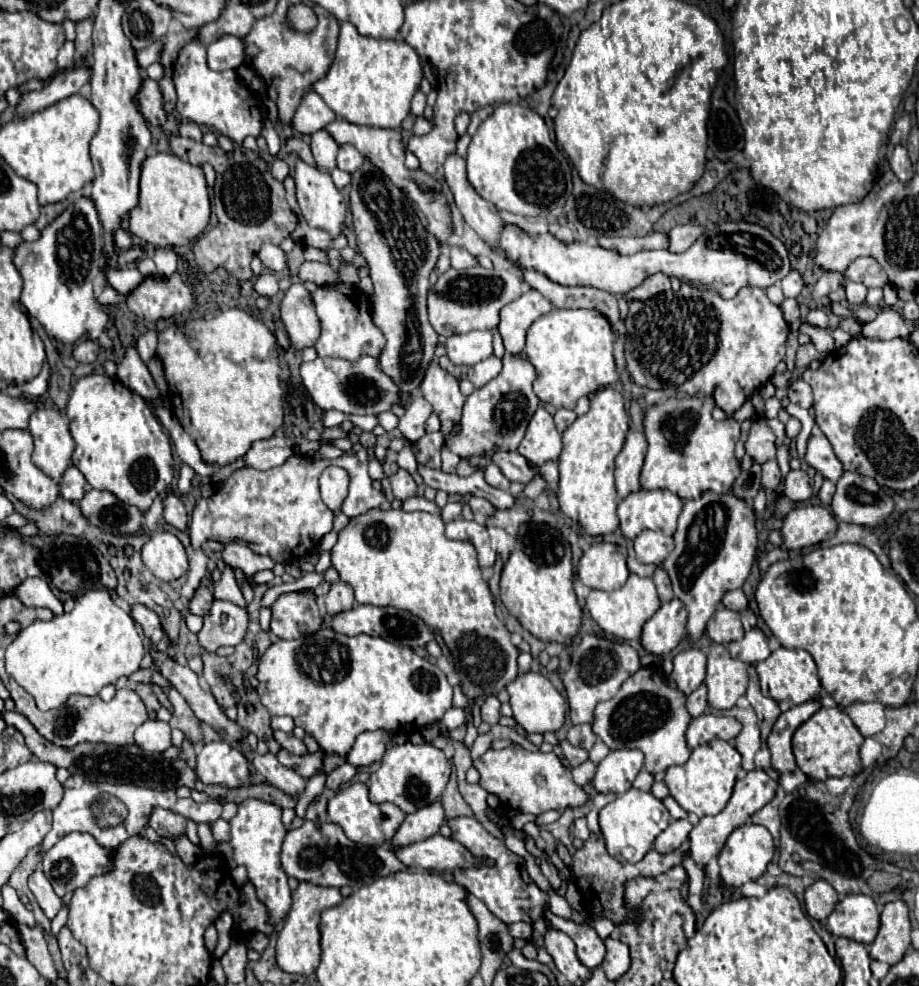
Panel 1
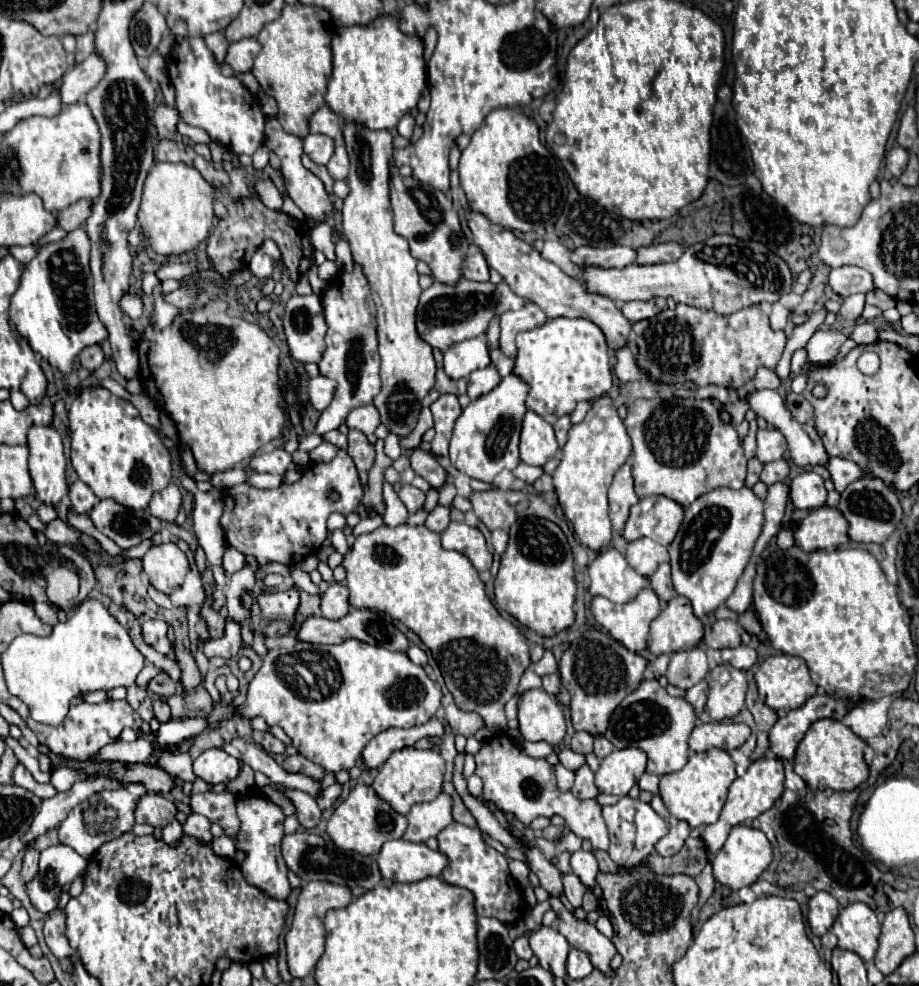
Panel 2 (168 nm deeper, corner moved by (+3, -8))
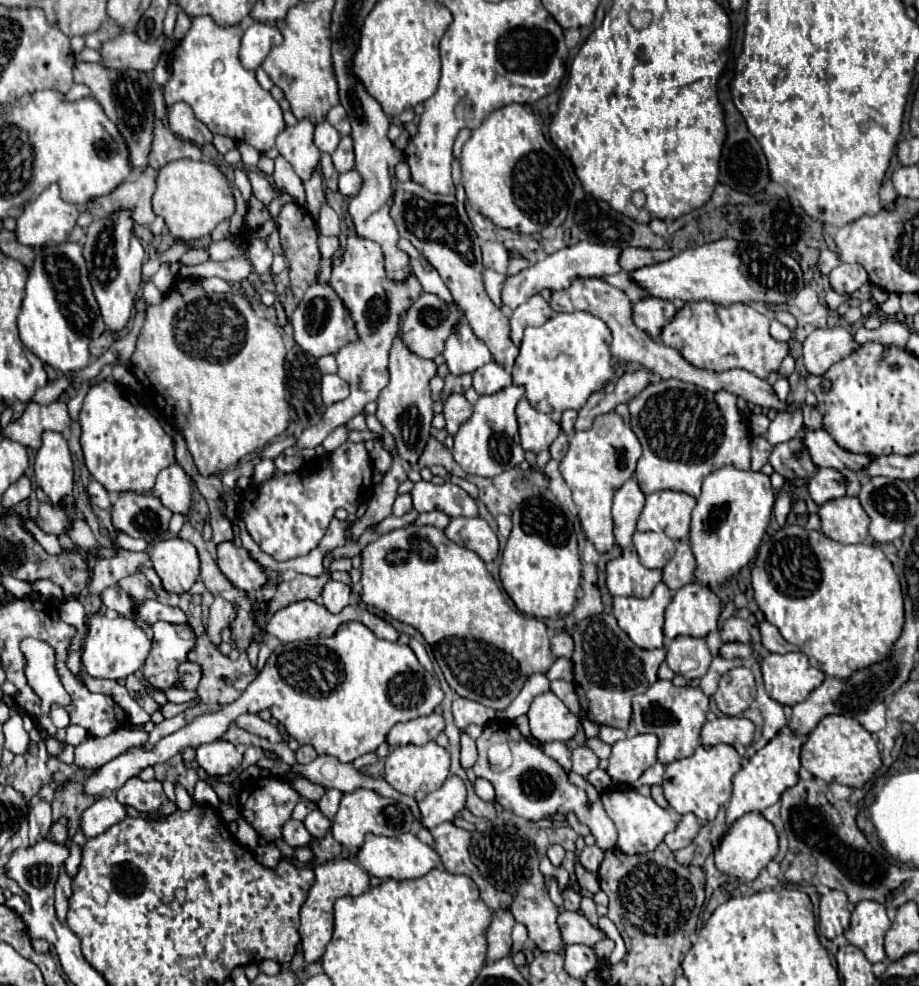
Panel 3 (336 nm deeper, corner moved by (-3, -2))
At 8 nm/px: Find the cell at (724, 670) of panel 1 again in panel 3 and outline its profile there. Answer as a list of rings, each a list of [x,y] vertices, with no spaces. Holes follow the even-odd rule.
[[[739,666],[739,668],[733,668],[731,672],[727,672],[721,678],[719,688],[713,694],[713,700],[715,700],[717,708],[727,716],[737,716],[743,710],[747,710],[751,706],[751,702],[755,700],[753,672],[745,666]]]

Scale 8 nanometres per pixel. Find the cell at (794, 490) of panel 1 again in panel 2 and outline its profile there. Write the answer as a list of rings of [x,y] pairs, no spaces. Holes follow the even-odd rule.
[[[815,472],[797,474],[791,482],[791,500],[799,510],[813,510],[825,504],[827,490],[823,486],[823,478]]]

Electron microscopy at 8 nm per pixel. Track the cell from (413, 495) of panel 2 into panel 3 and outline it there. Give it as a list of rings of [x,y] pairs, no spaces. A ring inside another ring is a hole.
[[[421,480],[411,490],[411,496],[413,496],[413,506],[417,512],[441,510],[449,518],[477,516],[477,502],[471,500],[471,496],[463,488],[451,482],[435,486],[433,482]]]

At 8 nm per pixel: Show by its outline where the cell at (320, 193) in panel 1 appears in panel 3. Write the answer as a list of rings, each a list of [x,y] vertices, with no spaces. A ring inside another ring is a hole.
[[[307,118],[299,120],[297,126],[287,126],[277,138],[277,150],[289,160],[301,180],[307,180],[319,164],[319,148],[313,142],[315,124]]]

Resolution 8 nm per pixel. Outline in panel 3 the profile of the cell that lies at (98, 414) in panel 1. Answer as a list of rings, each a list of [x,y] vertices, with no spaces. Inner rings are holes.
[[[101,382],[93,386],[81,408],[81,446],[85,464],[93,478],[109,492],[135,490],[147,494],[155,486],[159,470],[175,462],[173,440],[165,434],[159,420],[137,400],[133,390],[115,382]]]

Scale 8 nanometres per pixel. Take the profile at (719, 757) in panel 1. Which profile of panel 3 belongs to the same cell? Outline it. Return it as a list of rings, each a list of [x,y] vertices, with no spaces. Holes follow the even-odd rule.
[[[717,744],[717,746],[699,746],[693,756],[675,760],[667,764],[663,774],[663,790],[669,806],[679,812],[687,814],[693,812],[703,824],[713,820],[721,806],[725,806],[731,798],[731,780],[741,770],[741,758],[729,744]]]

